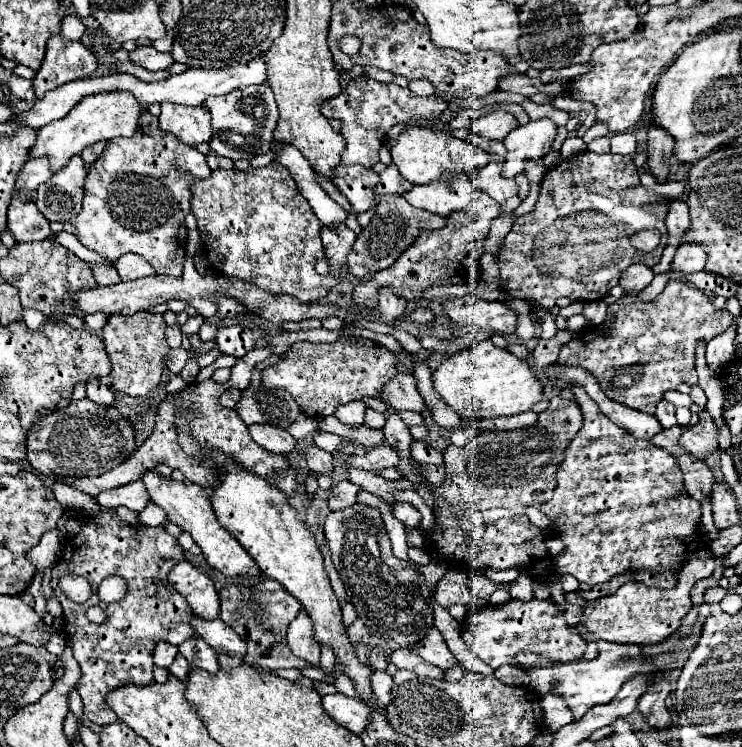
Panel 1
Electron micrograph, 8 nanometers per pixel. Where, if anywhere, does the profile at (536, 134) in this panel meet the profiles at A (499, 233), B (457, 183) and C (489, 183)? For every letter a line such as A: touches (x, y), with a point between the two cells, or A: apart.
A: apart
B: apart
C: touches (504, 176)

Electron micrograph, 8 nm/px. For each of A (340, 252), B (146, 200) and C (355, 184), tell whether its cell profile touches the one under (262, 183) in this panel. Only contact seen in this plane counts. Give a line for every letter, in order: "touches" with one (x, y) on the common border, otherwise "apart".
A: touches (323, 258)
B: touches (191, 193)
C: apart

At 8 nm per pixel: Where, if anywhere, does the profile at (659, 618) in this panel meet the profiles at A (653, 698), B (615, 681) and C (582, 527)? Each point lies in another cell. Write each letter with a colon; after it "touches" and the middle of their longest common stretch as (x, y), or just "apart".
A: apart
B: touches (619, 642)
C: touches (684, 564)

